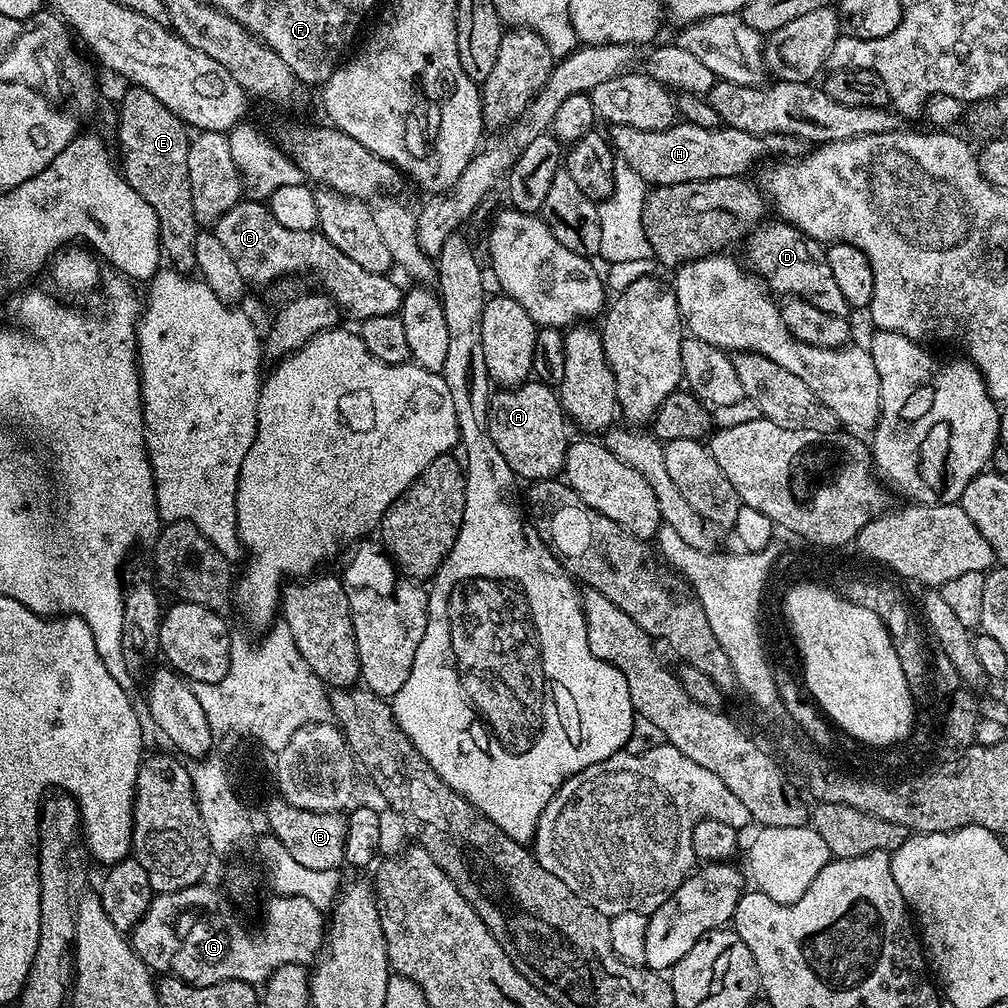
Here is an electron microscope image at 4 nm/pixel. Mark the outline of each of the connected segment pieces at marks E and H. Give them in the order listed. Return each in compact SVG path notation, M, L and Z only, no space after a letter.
M135 86L125 87L124 97L120 100L120 125L116 134L120 138L120 156L118 152L118 167L124 180L146 202L150 202L154 214L158 214L158 234L160 235L160 251L165 261L169 260L171 267L181 274L196 272L194 258L194 242L198 225L194 216L193 199L190 196L190 178L187 170L187 152L190 141L190 129L183 120L178 119L150 90L142 90Z
M676 122L662 130L638 130L634 126L617 124L611 132L610 143L615 155L629 164L645 184L658 188L678 182L744 176L767 152L784 152L790 144L787 136L755 136L727 126L707 128L687 122Z

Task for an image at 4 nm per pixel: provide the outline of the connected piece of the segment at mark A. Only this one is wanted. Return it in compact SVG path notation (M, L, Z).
M532 378L517 388L500 390L488 405L488 429L494 446L506 458L506 466L524 482L551 480L564 470L570 443L570 421L564 414L557 389Z

